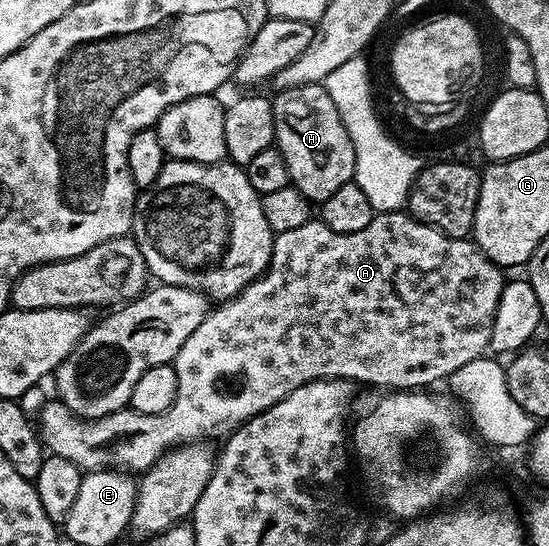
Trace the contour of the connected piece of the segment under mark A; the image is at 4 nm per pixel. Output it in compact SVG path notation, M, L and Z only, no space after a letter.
M377 212L374 213L371 224L360 232L340 234L320 220L310 220L299 228L291 228L291 232L283 232L276 235L273 240L273 259L269 262L269 268L254 280L247 288L228 300L222 301L218 308L210 309L209 315L183 340L181 354L189 354L189 362L177 360L172 363L173 371L177 377L177 395L167 408L167 412L158 414L137 414L132 408L116 410L102 418L80 418L67 408L60 400L49 400L45 403L39 413L39 435L41 445L45 447L50 455L63 457L72 464L78 466L82 472L90 470L123 470L126 472L144 472L151 469L168 450L174 446L180 446L187 442L200 442L209 440L212 434L224 435L248 422L256 414L262 414L267 408L271 408L279 400L283 400L295 388L299 388L308 382L318 382L324 378L343 378L354 384L366 382L369 386L381 386L377 388L388 388L393 392L408 392L418 388L429 388L432 382L448 379L455 372L455 368L463 368L463 364L471 364L471 360L482 357L490 349L492 326L494 316L499 304L499 298L505 285L502 269L494 265L477 243L469 238L452 238L426 222L420 222L408 212Z

